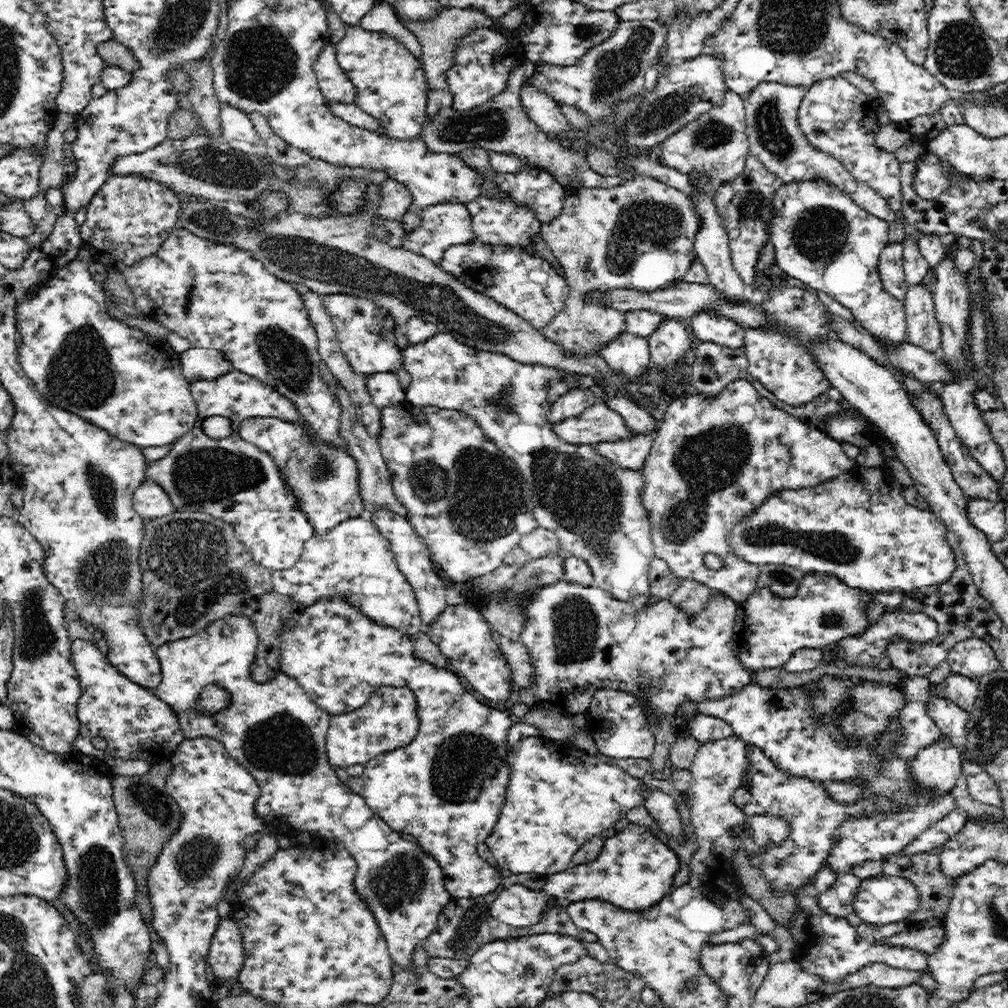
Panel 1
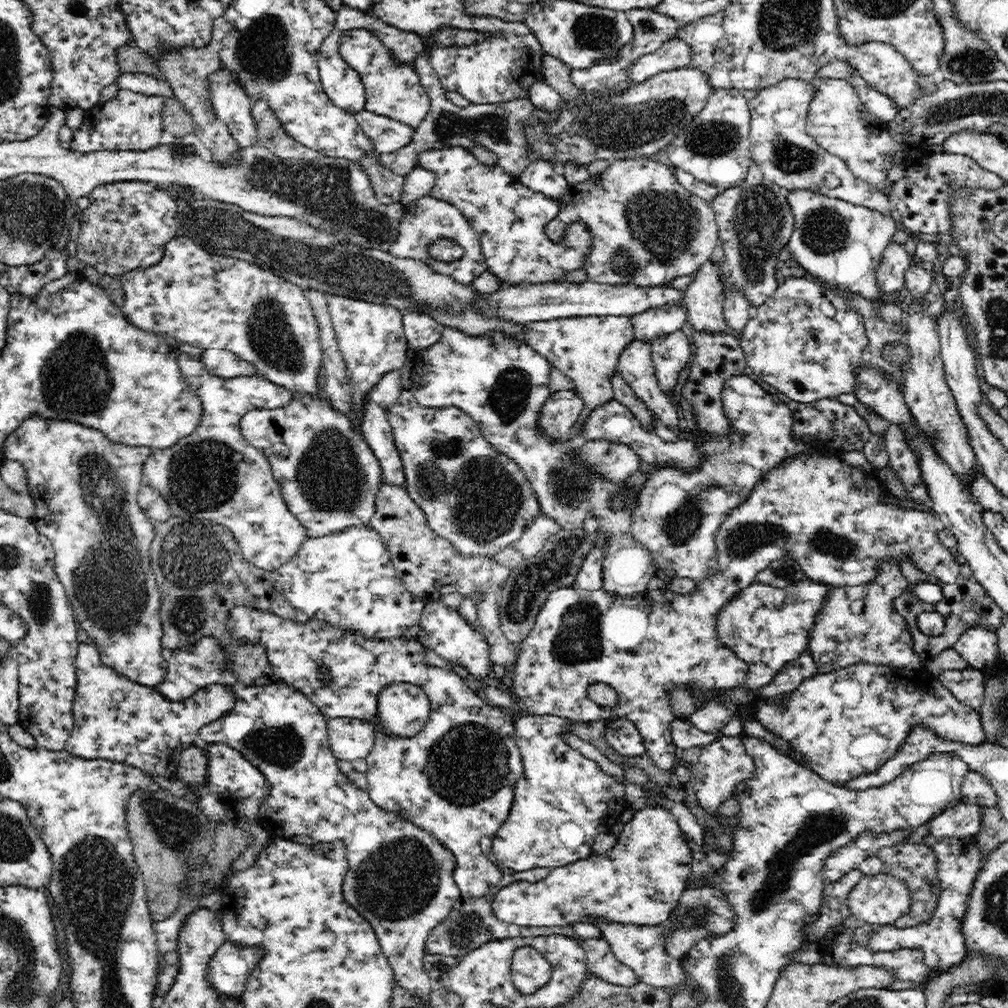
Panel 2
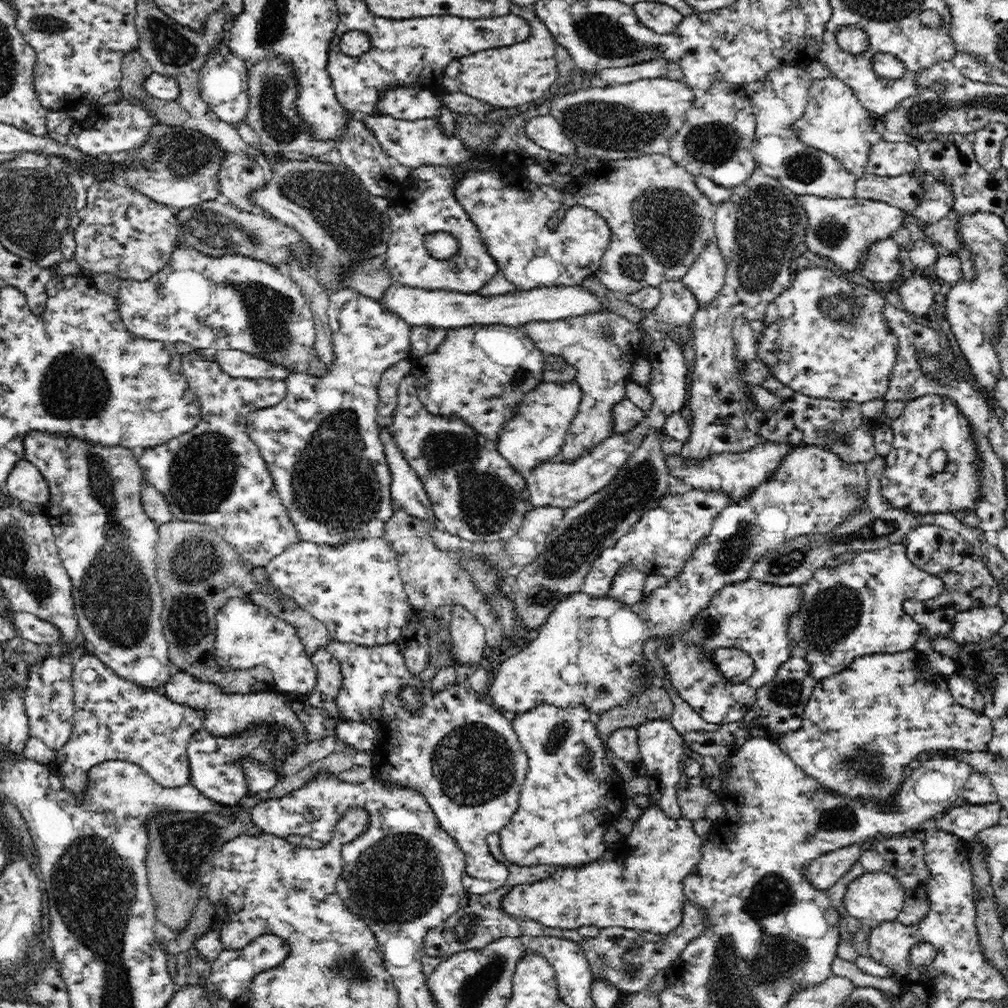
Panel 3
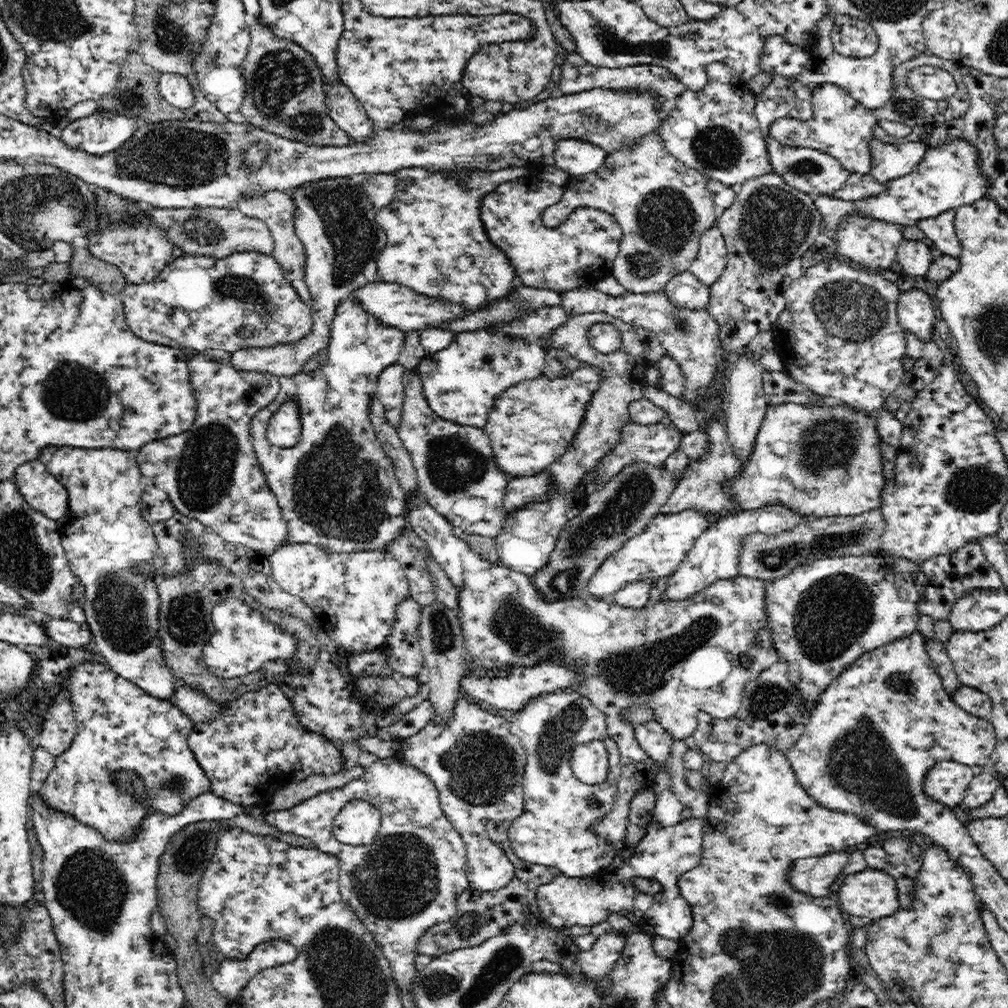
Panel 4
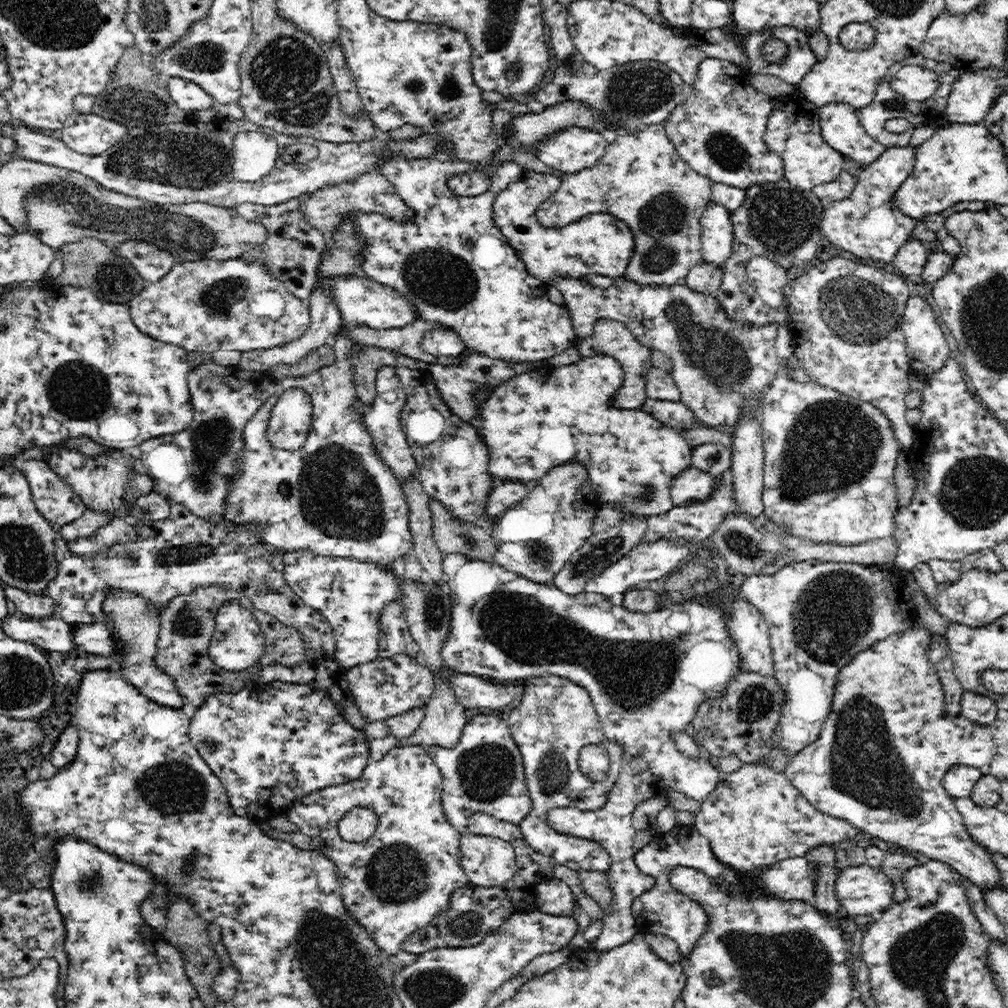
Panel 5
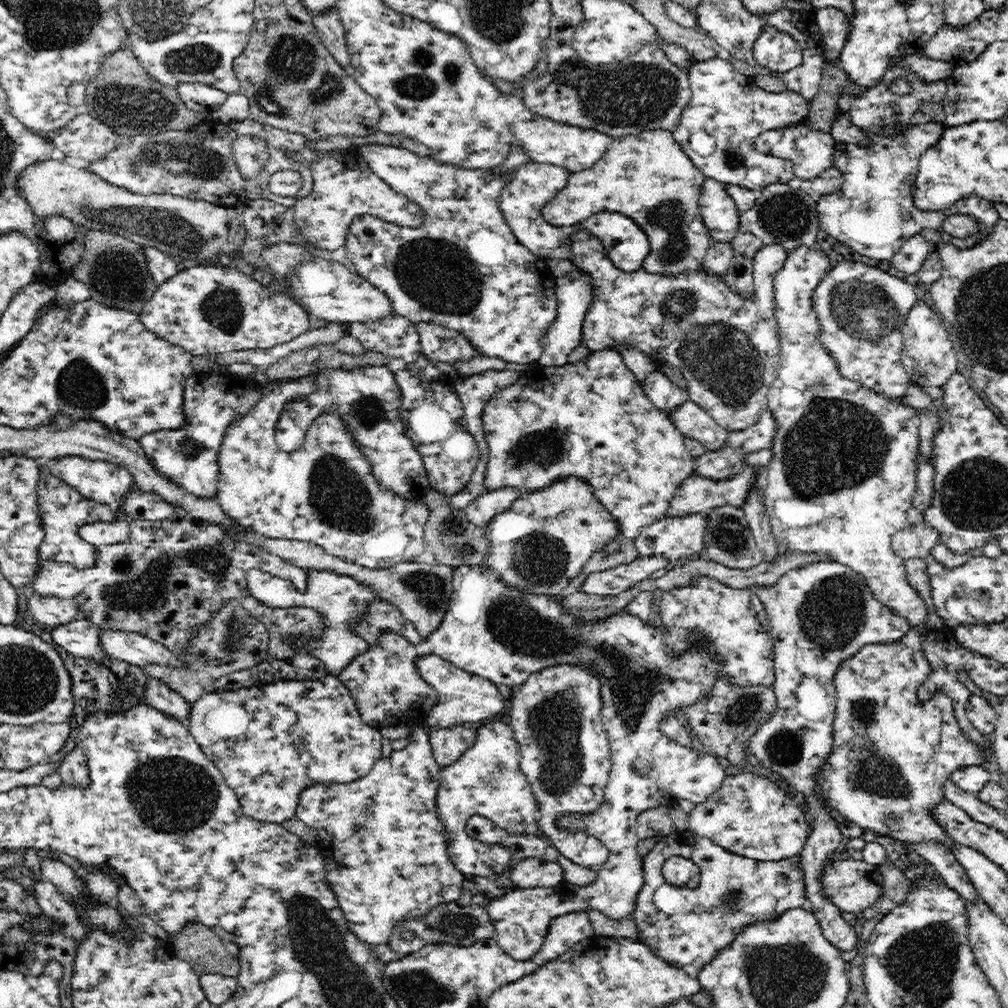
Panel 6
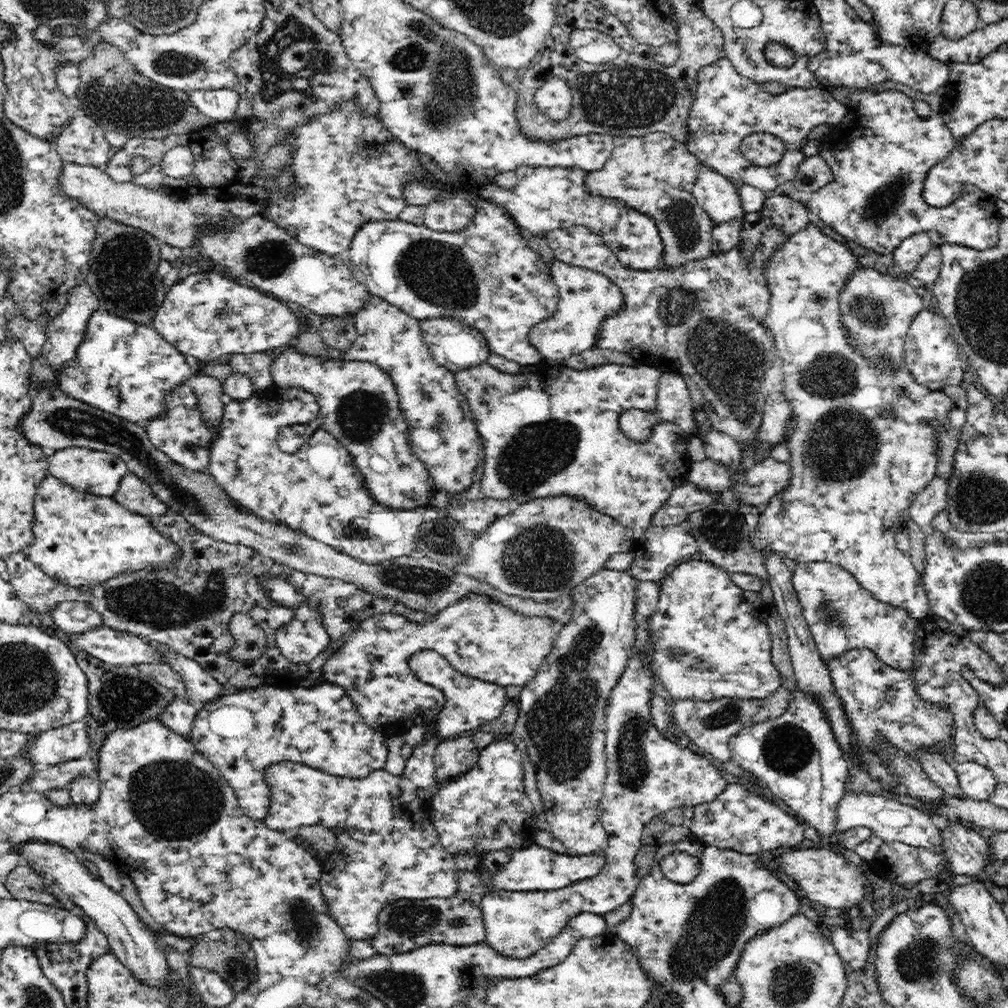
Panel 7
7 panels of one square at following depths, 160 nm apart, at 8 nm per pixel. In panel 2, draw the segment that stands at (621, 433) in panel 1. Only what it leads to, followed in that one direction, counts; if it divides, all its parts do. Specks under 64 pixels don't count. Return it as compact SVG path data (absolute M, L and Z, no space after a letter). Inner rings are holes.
M615 398L596 407L596 410L589 416L583 436L586 441L604 439L627 444L640 455L641 459L650 462L655 470L670 469L682 474L700 474L700 472L704 472L703 466L711 461L708 451L700 450L698 444L683 438L683 436L682 440L677 443L667 443L656 433L646 433L633 412Z

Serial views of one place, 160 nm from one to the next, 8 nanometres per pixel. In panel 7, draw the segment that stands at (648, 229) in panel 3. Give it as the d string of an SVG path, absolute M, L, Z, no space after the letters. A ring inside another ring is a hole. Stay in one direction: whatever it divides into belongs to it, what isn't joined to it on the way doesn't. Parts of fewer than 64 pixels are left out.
M650 133L643 137L613 137L614 150L608 162L597 171L591 171L590 187L592 192L611 195L623 199L636 210L652 216L660 228L664 246L667 249L667 265L672 268L683 266L686 262L707 258L713 253L713 231L716 226L712 218L698 205L693 194L699 158L692 154L683 142L678 142L666 133Z

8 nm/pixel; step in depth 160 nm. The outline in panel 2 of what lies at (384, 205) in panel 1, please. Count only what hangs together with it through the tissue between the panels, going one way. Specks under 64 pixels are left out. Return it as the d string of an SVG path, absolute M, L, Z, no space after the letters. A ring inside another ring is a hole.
M374 148L362 151L360 156L352 158L350 163L362 169L364 176L370 181L374 195L384 205L402 201L406 178L383 164L381 154Z

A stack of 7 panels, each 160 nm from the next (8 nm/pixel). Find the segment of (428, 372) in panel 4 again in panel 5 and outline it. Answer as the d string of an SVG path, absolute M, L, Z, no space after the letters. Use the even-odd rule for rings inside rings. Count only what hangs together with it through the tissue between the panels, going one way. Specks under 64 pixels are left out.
M465 350L462 355L465 355L465 360L462 361L460 365L448 366L436 363L430 365L429 370L431 371L437 386L442 390L443 398L446 398L447 404L449 404L451 409L455 410L457 416L464 421L474 416L474 411L472 411L472 401L470 401L470 392L472 392L474 388L478 388L482 382L496 384L496 382L503 382L512 378L514 375L533 370L534 367L538 366L529 363L511 363L488 358L484 355L467 352L467 350Z

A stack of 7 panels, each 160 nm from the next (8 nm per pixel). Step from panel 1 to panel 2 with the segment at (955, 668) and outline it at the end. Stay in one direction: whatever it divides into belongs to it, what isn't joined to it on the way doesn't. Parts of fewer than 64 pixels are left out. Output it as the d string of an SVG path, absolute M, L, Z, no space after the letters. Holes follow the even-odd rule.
M966 626L953 647L969 662L973 669L982 669L999 658L997 631L984 626Z

